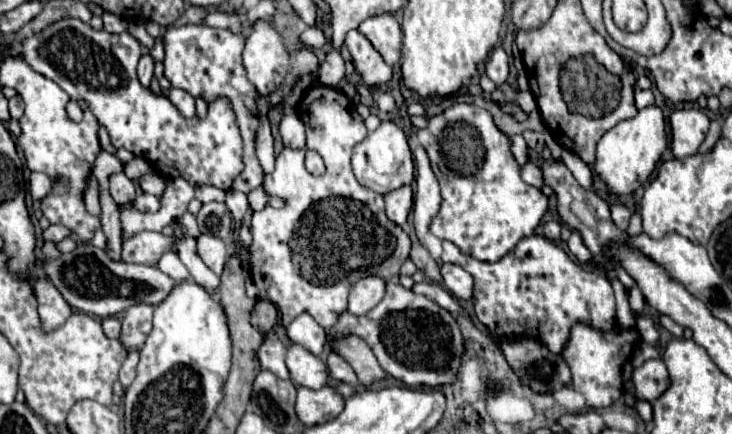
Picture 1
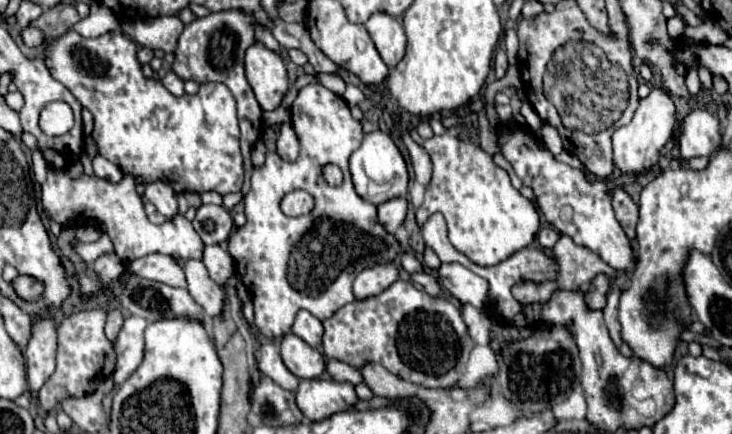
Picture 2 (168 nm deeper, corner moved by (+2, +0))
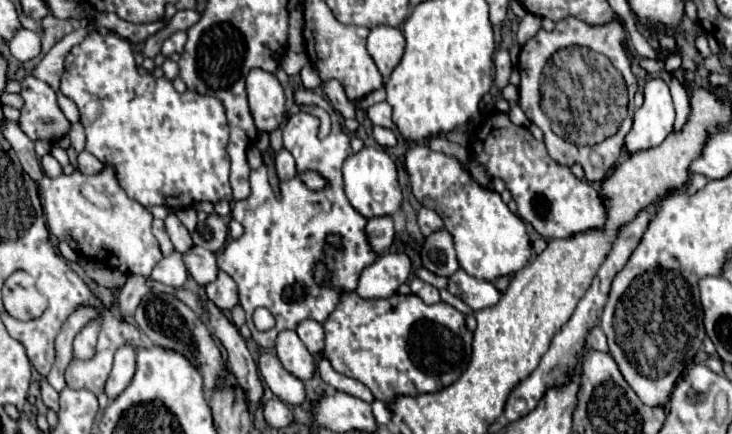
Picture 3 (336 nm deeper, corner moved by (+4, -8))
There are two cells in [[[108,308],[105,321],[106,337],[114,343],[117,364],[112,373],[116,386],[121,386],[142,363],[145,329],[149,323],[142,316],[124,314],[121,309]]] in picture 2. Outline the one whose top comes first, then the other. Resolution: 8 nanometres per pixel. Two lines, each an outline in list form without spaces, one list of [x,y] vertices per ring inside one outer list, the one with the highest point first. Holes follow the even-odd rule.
[[[108,308],[107,310],[105,333],[106,337],[111,340],[111,342],[114,342],[116,341],[116,337],[118,336],[119,330],[121,330],[121,326],[125,319],[125,314],[119,308],[112,308],[114,310],[111,310],[110,308]]]
[[[126,314],[114,348],[117,364],[112,373],[116,386],[121,386],[142,363],[145,349],[145,329],[149,323],[142,316]]]

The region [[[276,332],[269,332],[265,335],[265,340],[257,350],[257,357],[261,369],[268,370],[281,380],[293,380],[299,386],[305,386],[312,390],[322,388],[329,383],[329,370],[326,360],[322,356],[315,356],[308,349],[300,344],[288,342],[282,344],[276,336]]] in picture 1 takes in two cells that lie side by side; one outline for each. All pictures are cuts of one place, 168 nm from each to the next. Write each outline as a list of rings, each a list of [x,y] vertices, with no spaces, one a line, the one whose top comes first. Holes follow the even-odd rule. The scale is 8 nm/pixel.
[[[269,332],[265,340],[257,350],[257,357],[261,369],[268,370],[278,379],[290,380],[290,374],[286,366],[287,344],[282,344],[276,336],[276,332]]]
[[[288,342],[285,361],[290,380],[295,384],[317,390],[329,383],[326,360],[322,356],[315,356],[300,344]]]

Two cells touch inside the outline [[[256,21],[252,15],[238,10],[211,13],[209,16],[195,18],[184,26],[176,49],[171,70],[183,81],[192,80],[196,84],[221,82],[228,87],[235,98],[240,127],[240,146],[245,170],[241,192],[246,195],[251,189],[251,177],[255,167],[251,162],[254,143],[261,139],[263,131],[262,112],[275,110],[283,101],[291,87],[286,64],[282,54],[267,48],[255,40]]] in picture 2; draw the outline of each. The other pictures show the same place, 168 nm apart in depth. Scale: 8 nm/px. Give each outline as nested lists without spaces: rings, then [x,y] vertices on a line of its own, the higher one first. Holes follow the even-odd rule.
[[[226,10],[211,13],[209,16],[195,18],[184,26],[176,49],[171,70],[183,81],[192,80],[196,84],[221,82],[228,87],[235,98],[237,117],[240,127],[240,146],[245,170],[241,192],[246,195],[251,189],[251,177],[255,167],[251,162],[251,150],[254,143],[261,139],[263,131],[263,109],[245,76],[244,55],[249,46],[255,42],[256,21],[252,15],[238,10]]]
[[[253,42],[244,55],[245,76],[263,111],[275,110],[291,87],[282,54]]]

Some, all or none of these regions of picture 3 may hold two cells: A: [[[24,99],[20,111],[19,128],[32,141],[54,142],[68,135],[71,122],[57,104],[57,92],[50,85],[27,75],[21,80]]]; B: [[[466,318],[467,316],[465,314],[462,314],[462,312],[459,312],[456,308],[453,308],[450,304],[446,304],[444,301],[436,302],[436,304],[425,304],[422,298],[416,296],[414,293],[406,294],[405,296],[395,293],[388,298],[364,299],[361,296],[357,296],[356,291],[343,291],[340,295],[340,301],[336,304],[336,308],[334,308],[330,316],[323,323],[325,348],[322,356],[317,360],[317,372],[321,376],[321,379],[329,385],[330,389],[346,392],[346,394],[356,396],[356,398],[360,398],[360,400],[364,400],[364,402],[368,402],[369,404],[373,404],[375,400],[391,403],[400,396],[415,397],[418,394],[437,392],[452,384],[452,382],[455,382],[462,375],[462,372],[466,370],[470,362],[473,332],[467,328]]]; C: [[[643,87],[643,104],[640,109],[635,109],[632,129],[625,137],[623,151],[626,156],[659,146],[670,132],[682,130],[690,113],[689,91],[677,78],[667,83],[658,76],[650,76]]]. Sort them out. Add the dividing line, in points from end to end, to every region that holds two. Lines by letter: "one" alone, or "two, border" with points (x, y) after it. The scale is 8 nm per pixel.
A: one
B: two, border (322, 356), (339, 373), (363, 383), (375, 399)
C: two, border (668, 83), (668, 89), (674, 106), (674, 122), (672, 127), (674, 129)

